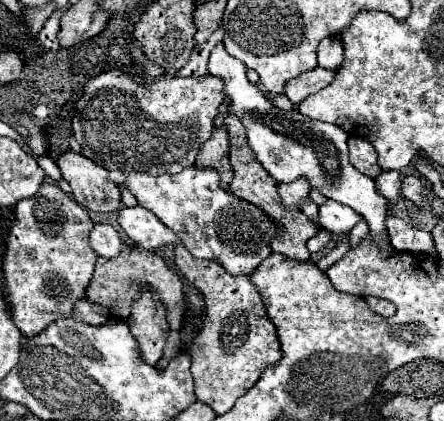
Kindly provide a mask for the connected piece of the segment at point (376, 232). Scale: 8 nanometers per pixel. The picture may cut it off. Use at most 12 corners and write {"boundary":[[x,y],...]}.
{"boundary":[[223,42],[209,74],[277,182],[309,178],[367,220],[391,256],[387,200],[349,164],[349,134],[285,112]]}

